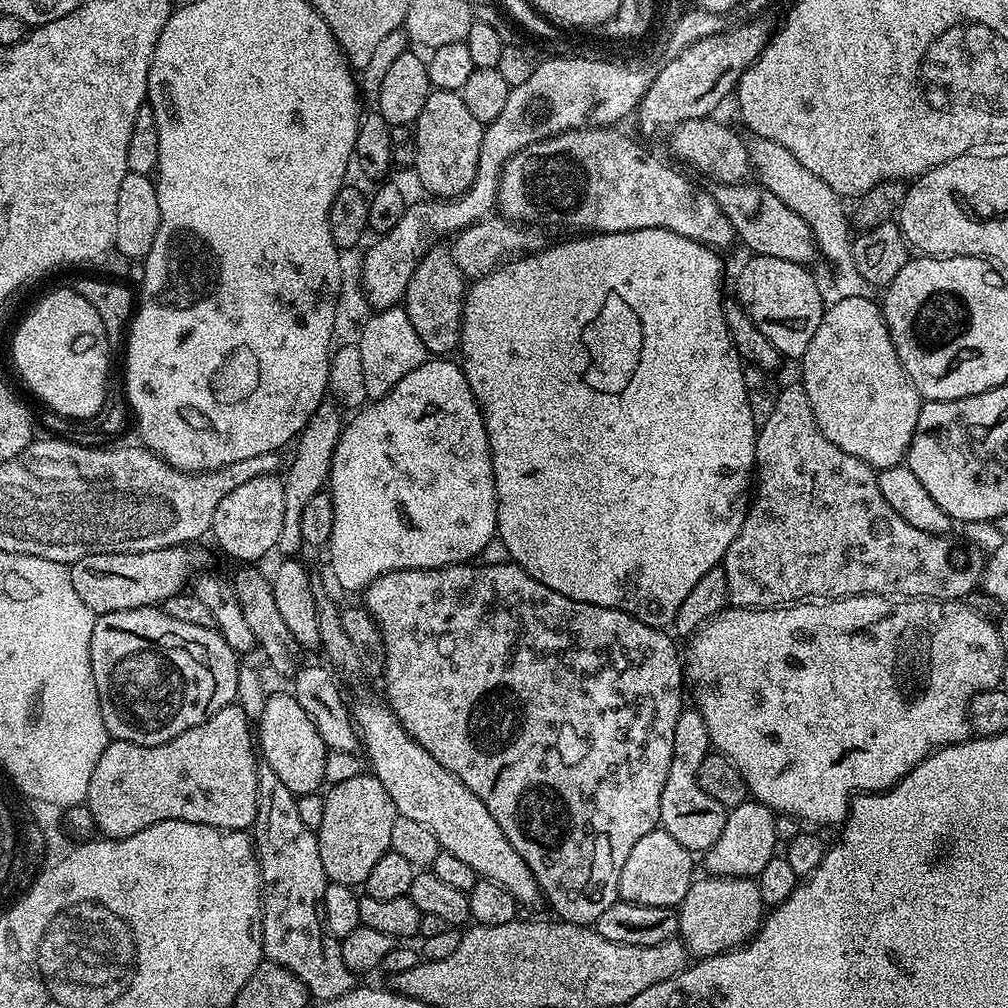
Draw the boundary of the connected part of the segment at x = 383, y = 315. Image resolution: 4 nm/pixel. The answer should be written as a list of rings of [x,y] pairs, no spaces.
[[[400,306],[375,311],[367,320],[357,344],[362,357],[362,374],[365,375],[366,394],[371,401],[380,400],[386,393],[392,391],[398,381],[428,358],[418,332],[414,330],[409,316]]]

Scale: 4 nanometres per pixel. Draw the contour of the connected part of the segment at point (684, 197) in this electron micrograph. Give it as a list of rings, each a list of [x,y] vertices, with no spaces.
[[[591,126],[586,128],[571,128],[571,130],[569,130],[568,132],[560,132],[556,136],[547,136],[545,140],[536,140],[530,146],[526,146],[522,150],[518,150],[518,154],[514,154],[513,156],[511,156],[508,161],[504,163],[504,167],[500,169],[500,185],[498,186],[498,194],[496,195],[496,203],[498,205],[499,211],[511,221],[517,221],[522,224],[531,224],[533,226],[545,226],[544,224],[549,224],[549,226],[552,228],[584,228],[580,230],[591,230],[593,233],[596,234],[599,234],[601,232],[633,232],[634,230],[642,230],[643,228],[661,228],[662,230],[670,230],[674,234],[678,234],[679,236],[685,236],[686,238],[690,238],[694,242],[698,242],[699,244],[705,244],[708,248],[715,248],[717,250],[725,250],[724,248],[730,247],[732,243],[734,245],[737,243],[738,237],[736,231],[732,228],[732,223],[730,223],[729,220],[726,218],[726,214],[718,206],[718,202],[716,201],[716,199],[714,199],[714,197],[712,197],[711,191],[709,191],[707,187],[704,189],[699,188],[699,186],[696,184],[691,184],[691,182],[688,181],[682,173],[675,172],[675,170],[672,168],[667,168],[667,166],[664,165],[658,157],[651,156],[651,154],[648,152],[643,152],[643,150],[640,149],[639,146],[636,145],[630,137],[623,136],[622,133],[616,131],[620,130],[613,130],[611,127],[608,126],[602,128],[594,128]]]

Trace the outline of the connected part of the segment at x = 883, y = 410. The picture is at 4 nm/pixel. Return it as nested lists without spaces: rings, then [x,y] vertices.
[[[842,297],[835,303],[825,307],[822,322],[818,330],[814,330],[814,338],[810,338],[810,346],[806,346],[806,354],[802,357],[802,383],[814,410],[814,418],[822,434],[826,434],[834,446],[846,450],[846,454],[854,454],[870,467],[879,470],[904,464],[912,435],[918,426],[922,403],[920,392],[898,358],[881,305],[875,299],[866,297]]]

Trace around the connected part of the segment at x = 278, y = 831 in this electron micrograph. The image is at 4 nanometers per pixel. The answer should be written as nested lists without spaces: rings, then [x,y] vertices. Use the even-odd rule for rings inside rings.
[[[265,763],[258,767],[258,806],[250,835],[260,863],[264,960],[286,966],[303,982],[313,1001],[333,1000],[351,992],[358,984],[357,973],[342,962],[340,941],[331,936],[324,921],[324,895],[330,881],[322,870],[316,832],[302,822],[297,796],[286,790],[282,778]]]

